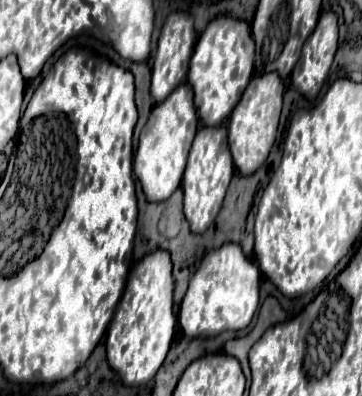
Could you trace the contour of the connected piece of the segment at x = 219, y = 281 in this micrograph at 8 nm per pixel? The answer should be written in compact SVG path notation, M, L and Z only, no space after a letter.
M223 243L219 249L207 251L205 257L201 259L197 271L191 275L187 293L185 293L181 307L179 307L179 325L181 325L183 333L187 337L199 337L199 335L213 337L213 335L219 335L221 331L227 331L227 329L235 331L235 329L247 327L253 313L259 307L259 281L261 281L261 271L259 271L257 263L243 253L239 243Z

